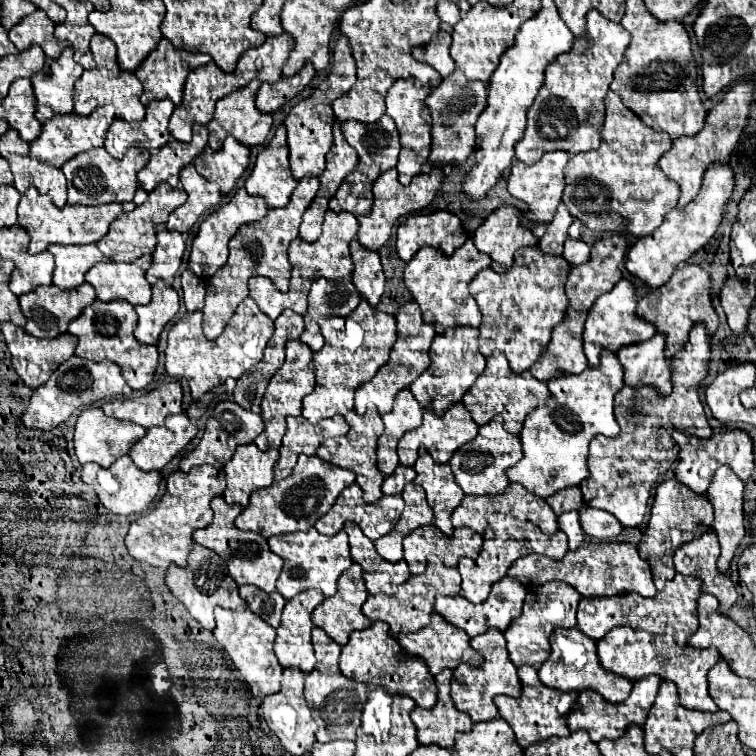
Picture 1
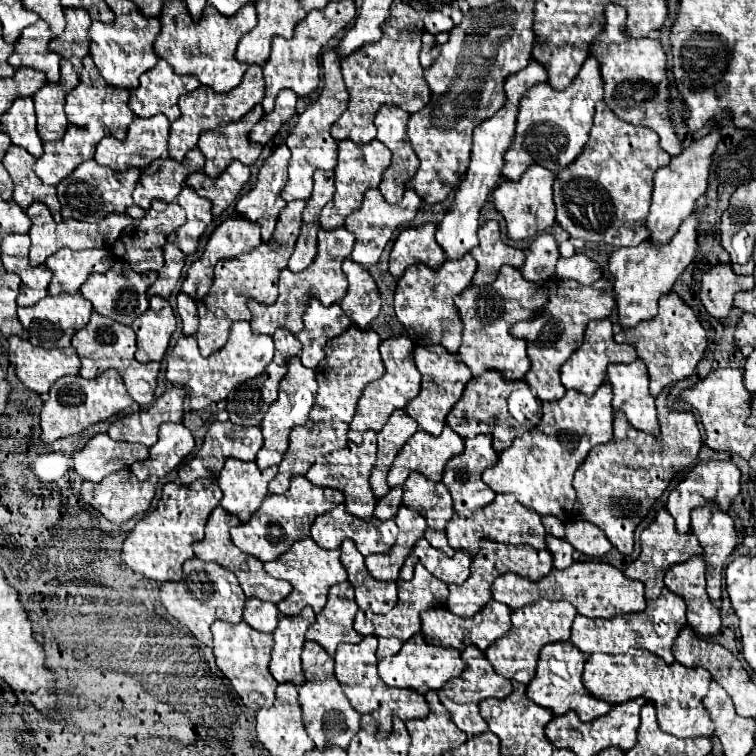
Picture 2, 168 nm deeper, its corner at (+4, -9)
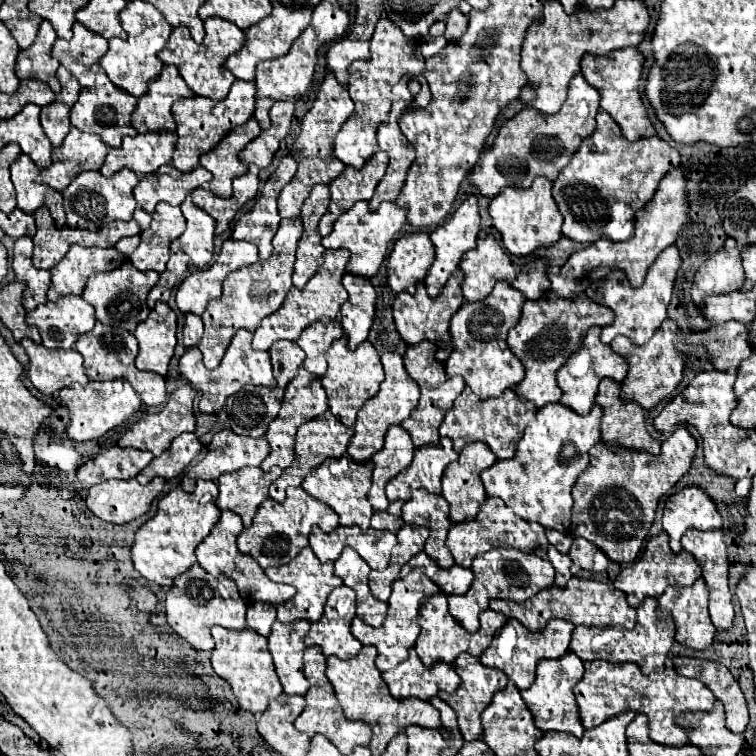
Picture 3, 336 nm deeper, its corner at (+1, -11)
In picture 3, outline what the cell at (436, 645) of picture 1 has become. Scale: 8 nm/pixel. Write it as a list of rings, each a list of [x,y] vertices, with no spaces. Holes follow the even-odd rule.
[[[411,647],[409,657],[403,663],[383,673],[383,681],[387,683],[391,695],[395,695],[397,699],[417,697],[427,701],[439,691],[457,691],[461,679],[451,663],[439,661],[431,667],[425,667],[423,661],[419,661],[415,649]]]

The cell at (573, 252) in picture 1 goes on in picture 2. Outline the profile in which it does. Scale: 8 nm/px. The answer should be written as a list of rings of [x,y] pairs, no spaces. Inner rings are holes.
[[[574,255],[570,259],[560,259],[558,261],[558,277],[564,279],[574,279],[582,285],[594,283],[602,277],[602,269],[586,255]]]

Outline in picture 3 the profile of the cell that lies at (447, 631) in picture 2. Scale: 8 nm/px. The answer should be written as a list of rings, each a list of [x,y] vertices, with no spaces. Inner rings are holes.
[[[443,593],[427,599],[427,603],[423,603],[423,611],[421,611],[421,633],[417,637],[415,643],[415,651],[419,655],[419,659],[425,665],[437,663],[437,661],[445,661],[445,663],[453,663],[457,659],[457,655],[461,655],[463,651],[469,651],[471,655],[479,657],[493,641],[493,637],[497,635],[497,631],[507,623],[507,617],[503,613],[497,611],[483,611],[481,615],[481,627],[475,633],[467,633],[467,629],[463,629],[463,625],[459,625],[457,619],[451,617],[451,613],[447,611],[447,597]]]

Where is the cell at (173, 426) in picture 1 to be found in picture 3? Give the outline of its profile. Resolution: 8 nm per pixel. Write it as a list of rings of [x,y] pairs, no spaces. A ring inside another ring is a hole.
[[[181,433],[179,437],[173,439],[171,445],[177,445],[177,447],[167,449],[163,455],[155,457],[143,471],[139,471],[139,475],[135,479],[141,485],[147,485],[157,475],[165,477],[165,479],[177,477],[197,457],[197,453],[201,449],[201,443],[195,437],[195,433]]]

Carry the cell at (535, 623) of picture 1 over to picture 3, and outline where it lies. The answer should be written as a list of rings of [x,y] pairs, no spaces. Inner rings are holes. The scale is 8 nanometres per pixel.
[[[509,619],[507,621],[509,627],[515,629],[515,641],[513,641],[513,647],[509,649],[499,649],[499,637],[493,639],[493,643],[489,645],[489,649],[483,651],[481,655],[481,661],[487,665],[487,667],[495,667],[495,669],[501,669],[519,689],[527,689],[531,687],[533,679],[535,679],[535,667],[537,667],[537,661],[541,659],[555,659],[559,655],[563,655],[567,649],[569,649],[569,641],[571,641],[571,633],[575,629],[573,623],[569,621],[563,621],[563,619],[551,619],[551,623],[547,623],[545,629],[541,631],[531,631],[527,627],[523,627],[517,619]]]

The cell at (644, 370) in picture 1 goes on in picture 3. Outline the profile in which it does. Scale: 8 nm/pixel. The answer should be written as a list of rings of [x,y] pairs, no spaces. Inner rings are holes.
[[[603,379],[599,385],[599,393],[595,397],[595,401],[603,407],[603,423],[601,423],[601,431],[603,431],[603,441],[615,445],[623,445],[629,449],[643,449],[649,451],[653,455],[657,455],[661,451],[661,443],[657,439],[653,439],[647,431],[647,417],[645,417],[645,409],[639,407],[639,403],[635,401],[625,401],[621,399],[621,383],[615,379]]]

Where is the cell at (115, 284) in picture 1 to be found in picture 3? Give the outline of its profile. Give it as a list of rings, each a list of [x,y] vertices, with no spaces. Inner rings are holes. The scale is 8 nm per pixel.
[[[125,261],[121,267],[105,273],[95,273],[87,281],[87,287],[83,291],[83,299],[95,307],[95,317],[111,327],[121,327],[125,331],[135,331],[137,323],[147,319],[149,307],[145,303],[151,287],[157,283],[159,273],[155,271],[137,271],[131,261]]]

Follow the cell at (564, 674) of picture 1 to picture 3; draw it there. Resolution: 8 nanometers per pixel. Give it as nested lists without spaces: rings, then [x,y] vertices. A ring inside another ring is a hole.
[[[567,651],[559,659],[541,659],[537,665],[537,675],[533,685],[527,691],[521,691],[523,701],[531,709],[531,713],[537,719],[537,727],[541,731],[559,731],[559,733],[569,733],[575,737],[583,735],[583,723],[579,719],[579,707],[575,701],[573,687],[579,683],[583,669],[583,661],[573,653]]]

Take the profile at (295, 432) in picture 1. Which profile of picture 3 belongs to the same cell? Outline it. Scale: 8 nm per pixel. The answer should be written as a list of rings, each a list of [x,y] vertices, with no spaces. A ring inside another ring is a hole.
[[[325,411],[323,415],[303,423],[299,429],[297,429],[297,437],[295,437],[295,459],[293,463],[283,471],[283,475],[271,483],[269,487],[269,497],[275,499],[275,501],[283,501],[285,499],[285,489],[289,485],[301,485],[301,481],[305,479],[305,475],[317,467],[319,463],[323,463],[323,459],[327,457],[339,457],[339,455],[345,455],[347,453],[347,445],[349,445],[349,439],[353,437],[353,429],[351,427],[345,427],[335,415],[331,415],[329,411]]]

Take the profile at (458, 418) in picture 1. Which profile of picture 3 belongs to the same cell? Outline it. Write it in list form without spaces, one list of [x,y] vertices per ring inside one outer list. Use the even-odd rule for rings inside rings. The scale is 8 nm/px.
[[[443,437],[439,445],[423,445],[415,449],[413,463],[387,483],[389,501],[395,501],[395,499],[407,501],[409,491],[419,487],[431,493],[439,493],[443,471],[455,459],[457,459],[457,453],[453,449],[451,439],[447,437]]]

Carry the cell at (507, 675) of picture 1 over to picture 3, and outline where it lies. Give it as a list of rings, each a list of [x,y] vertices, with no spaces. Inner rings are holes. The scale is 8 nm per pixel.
[[[467,651],[463,655],[457,657],[455,661],[455,671],[459,673],[461,677],[461,687],[455,691],[455,693],[439,693],[439,697],[449,703],[455,713],[457,713],[457,719],[459,719],[459,729],[463,733],[463,739],[465,741],[475,741],[475,739],[481,739],[483,737],[483,727],[481,727],[481,711],[491,703],[493,695],[497,691],[503,691],[505,685],[507,685],[507,675],[503,675],[503,671],[499,669],[491,669],[491,667],[485,667],[479,657],[473,657],[469,655]]]

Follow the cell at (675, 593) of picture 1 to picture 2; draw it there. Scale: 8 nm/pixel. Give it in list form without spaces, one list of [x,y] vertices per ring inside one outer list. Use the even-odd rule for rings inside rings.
[[[666,587],[662,589],[662,595],[654,601],[648,601],[646,609],[640,613],[630,613],[622,617],[612,617],[612,619],[588,619],[584,615],[576,615],[574,625],[572,625],[572,637],[570,641],[584,653],[626,653],[628,649],[648,649],[650,653],[656,653],[660,659],[666,663],[674,663],[672,657],[672,643],[678,637],[680,629],[686,625],[686,607],[684,601]]]

